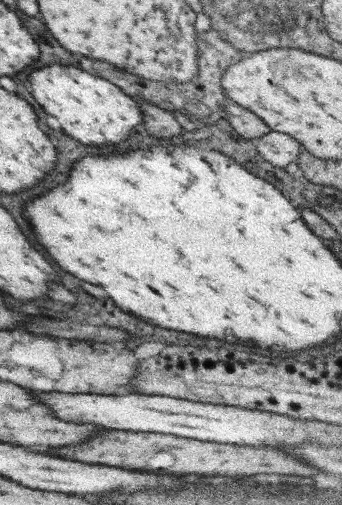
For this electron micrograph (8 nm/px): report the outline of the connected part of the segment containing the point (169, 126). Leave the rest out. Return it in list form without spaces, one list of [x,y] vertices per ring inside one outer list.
[[[141,96],[131,97],[140,104],[144,127],[155,138],[164,140],[165,138],[173,138],[173,136],[183,132],[183,127],[174,117],[173,112],[151,104],[149,101],[143,100]]]

